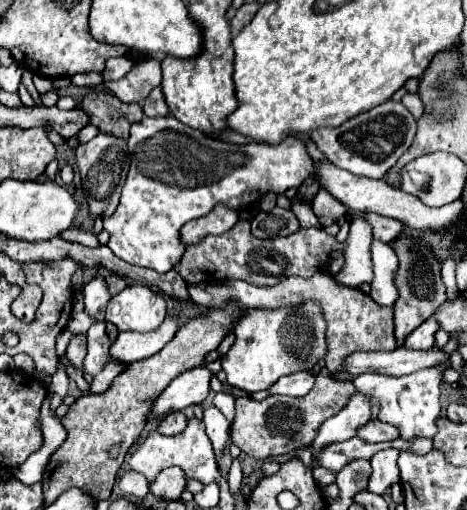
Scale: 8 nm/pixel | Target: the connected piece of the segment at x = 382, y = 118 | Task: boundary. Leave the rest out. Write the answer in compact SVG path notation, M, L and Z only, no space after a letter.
M387 100L381 106L375 106L373 110L359 114L357 118L351 118L339 128L321 128L309 136L335 166L349 170L357 176L383 178L397 164L403 152L409 150L415 138L415 130L417 122L411 112L401 102Z

